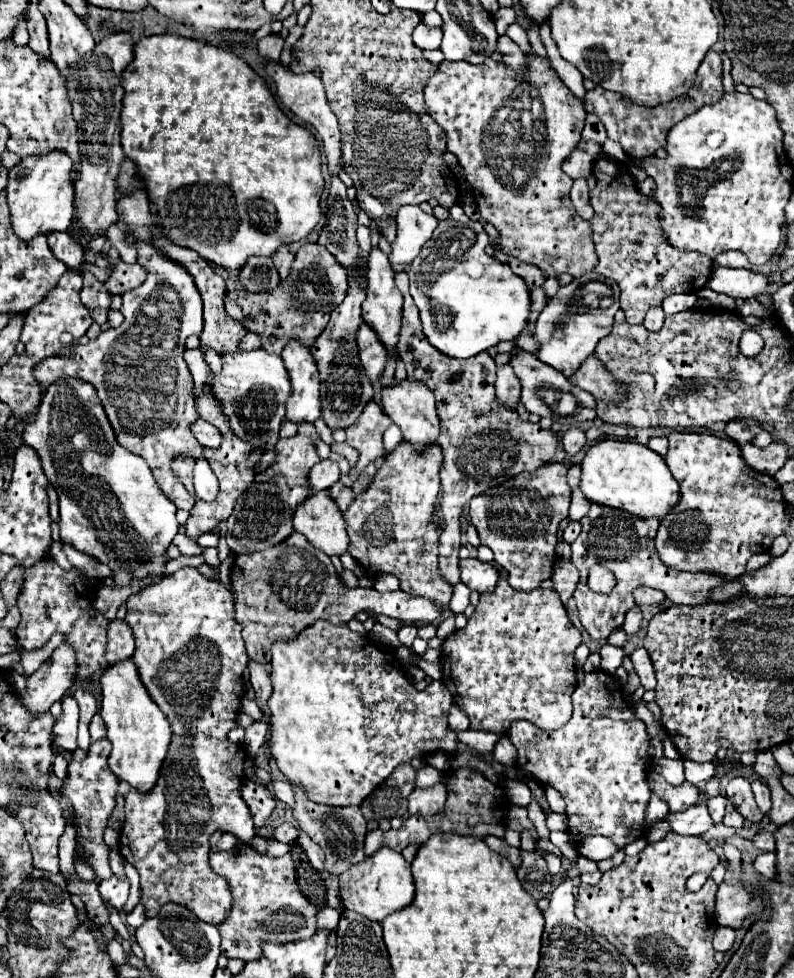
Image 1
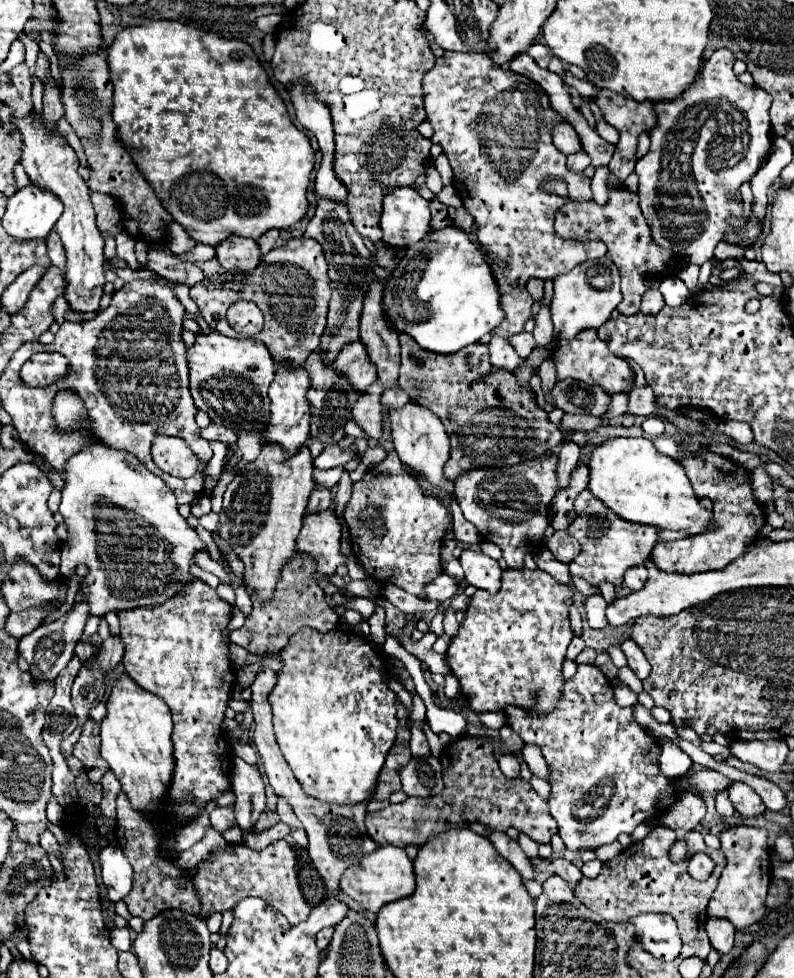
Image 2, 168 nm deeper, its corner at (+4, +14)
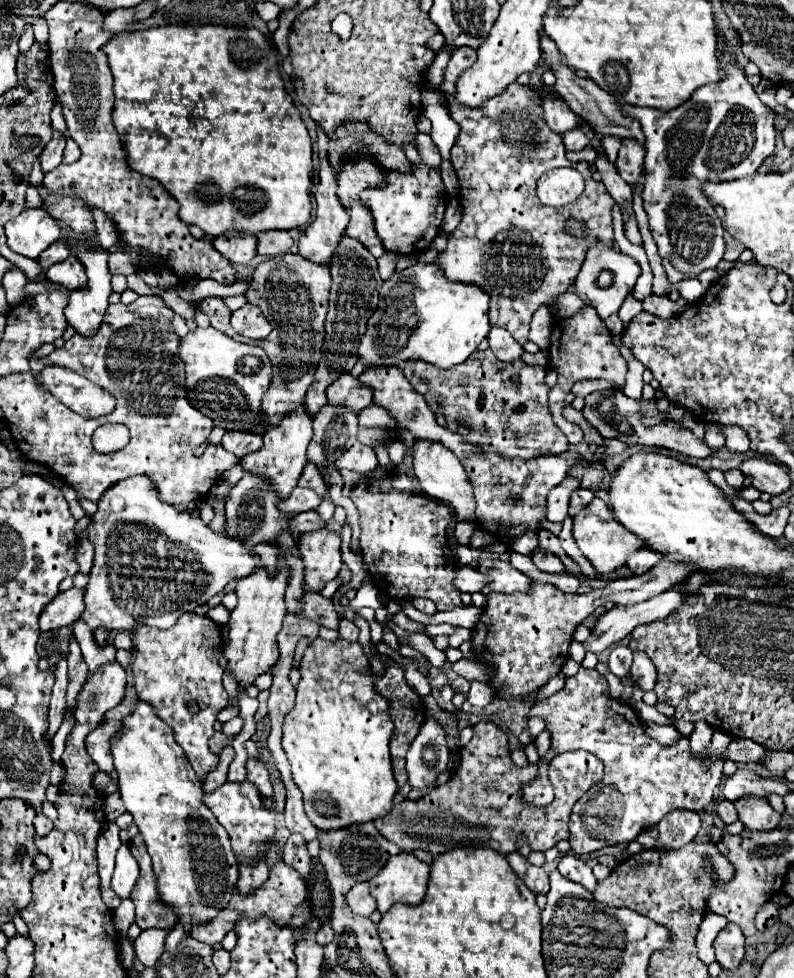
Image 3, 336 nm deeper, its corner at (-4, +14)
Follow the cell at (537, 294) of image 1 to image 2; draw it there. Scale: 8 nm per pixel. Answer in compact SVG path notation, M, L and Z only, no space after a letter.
M520 332L520 334L512 336L512 338L510 338L510 344L514 346L514 350L516 350L522 358L526 358L526 356L532 352L532 348L536 346L534 336L532 336L530 332Z

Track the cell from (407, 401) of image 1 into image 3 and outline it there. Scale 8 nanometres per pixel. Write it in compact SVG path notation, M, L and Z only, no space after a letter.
M416 440L412 446L412 460L414 460L414 474L420 482L420 488L424 494L444 500L444 504L450 504L450 508L456 514L456 520L474 520L474 494L470 488L470 482L466 478L466 472L460 464L460 460L454 456L450 448L446 448L442 442L434 440Z

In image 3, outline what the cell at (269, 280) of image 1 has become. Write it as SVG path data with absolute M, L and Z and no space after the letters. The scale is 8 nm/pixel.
M226 232L226 234L218 236L218 238L214 238L212 244L234 266L248 264L256 256L256 236L250 236L250 234Z

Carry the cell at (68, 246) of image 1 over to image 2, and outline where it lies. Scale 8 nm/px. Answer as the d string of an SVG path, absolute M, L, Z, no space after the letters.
M52 232L46 240L46 246L48 246L48 258L52 262L52 266L60 268L60 272L66 270L66 254L64 254L64 248L62 248L62 242L58 240L58 234Z

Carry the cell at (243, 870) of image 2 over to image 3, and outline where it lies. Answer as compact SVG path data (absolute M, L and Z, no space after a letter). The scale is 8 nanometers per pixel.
M278 860L278 862L272 866L272 870L270 870L268 880L266 880L260 888L256 888L254 892L250 892L250 894L240 894L240 890L234 888L230 904L228 904L226 908L222 908L216 918L212 918L210 922L206 922L204 930L210 930L210 932L214 930L214 932L218 934L218 938L212 936L212 940L220 940L226 932L230 932L230 930L234 928L234 922L236 922L242 914L246 914L246 916L250 916L250 918L258 918L258 916L262 916L262 914L268 914L270 918L278 920L278 924L288 924L288 922L292 920L294 912L296 912L304 902L306 902L306 882L304 882L304 878L302 878L292 866L288 866L284 860Z

